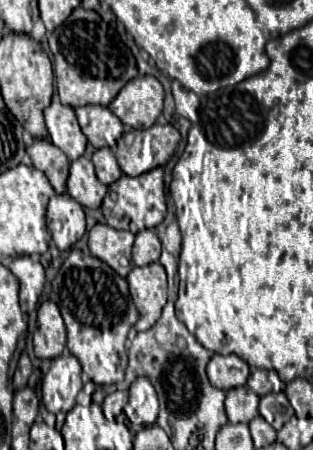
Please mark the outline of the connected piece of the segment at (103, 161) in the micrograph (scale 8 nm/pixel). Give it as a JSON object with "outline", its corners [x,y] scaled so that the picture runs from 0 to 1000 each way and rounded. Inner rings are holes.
{"outline":[[[348,329],[304,333],[297,338],[297,364],[304,364],[304,382],[310,382],[316,404],[335,409],[335,413],[361,409],[393,387],[387,373],[380,373],[380,364],[374,364],[374,356],[367,356],[367,342]]]}

